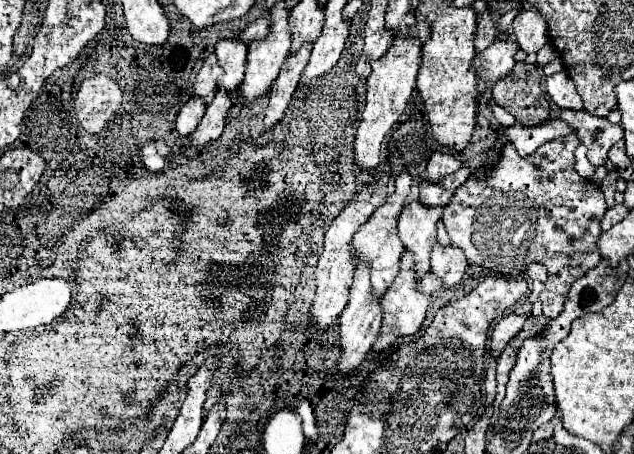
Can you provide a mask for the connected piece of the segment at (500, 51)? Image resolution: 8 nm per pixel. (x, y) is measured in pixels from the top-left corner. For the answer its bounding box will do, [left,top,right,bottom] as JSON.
[475,39,519,81]

